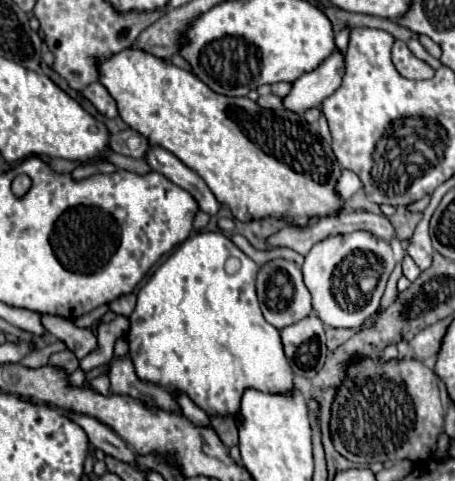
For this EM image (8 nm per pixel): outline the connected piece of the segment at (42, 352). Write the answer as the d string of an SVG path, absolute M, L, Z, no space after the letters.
M56 340L49 346L33 351L33 353L31 353L29 357L25 357L21 363L27 365L27 367L41 367L41 365L48 364L48 358L51 354L64 349L66 349L66 345L63 342Z

